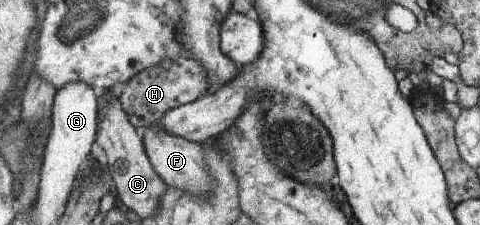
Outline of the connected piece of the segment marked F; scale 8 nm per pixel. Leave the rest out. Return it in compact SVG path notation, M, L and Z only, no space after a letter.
M159 125L142 131L145 149L155 171L170 186L196 193L199 197L211 191L211 176L206 166L206 157L203 144L193 143L185 138L169 133Z

